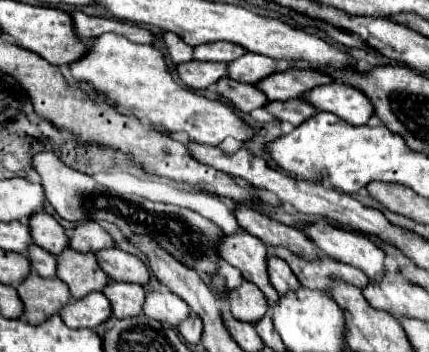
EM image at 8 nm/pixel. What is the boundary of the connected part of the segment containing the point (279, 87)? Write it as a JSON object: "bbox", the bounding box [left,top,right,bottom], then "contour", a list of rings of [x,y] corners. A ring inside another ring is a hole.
{"bbox":[256,70,334,100],"contour":[[[286,70],[286,72],[276,72],[258,82],[256,86],[272,100],[290,100],[290,98],[302,98],[306,92],[310,92],[316,86],[324,86],[334,82],[330,74],[318,72],[318,70]]]}

